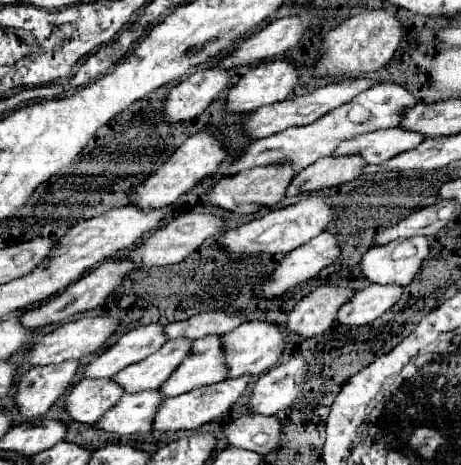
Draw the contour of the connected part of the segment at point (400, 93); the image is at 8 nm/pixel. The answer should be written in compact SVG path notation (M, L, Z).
M373 84L369 90L357 94L351 102L343 104L341 108L327 112L323 118L315 120L313 124L289 128L289 130L283 130L279 134L273 134L273 136L267 136L267 138L261 138L261 140L249 144L241 152L241 156L231 164L231 168L225 172L225 176L235 176L247 168L285 164L285 162L293 166L293 172L301 172L303 168L317 162L319 158L331 156L333 148L337 148L337 144L341 140L349 140L349 138L361 136L365 132L397 126L397 120L401 120L401 112L405 112L405 108L409 108L409 104L417 104L417 100L403 86L399 86L399 84Z

